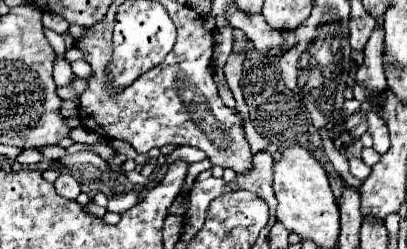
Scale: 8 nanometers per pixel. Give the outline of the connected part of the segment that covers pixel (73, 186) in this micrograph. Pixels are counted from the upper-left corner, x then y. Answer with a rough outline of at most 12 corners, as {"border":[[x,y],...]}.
{"border":[[60,173],[54,183],[64,199],[80,195],[80,183],[70,173]]}

